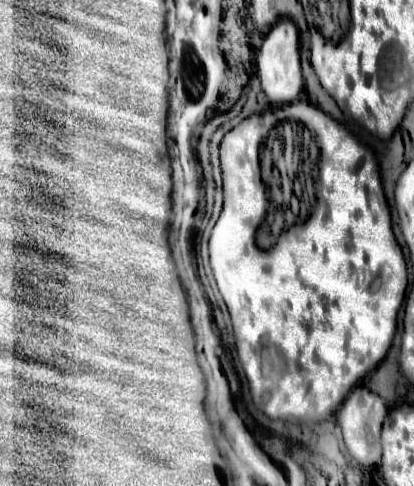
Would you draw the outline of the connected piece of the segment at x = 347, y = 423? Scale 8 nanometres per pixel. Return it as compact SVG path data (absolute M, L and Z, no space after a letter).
M355 387L337 411L337 421L343 429L345 447L365 467L377 467L381 463L381 425L387 413L387 403L367 387Z

